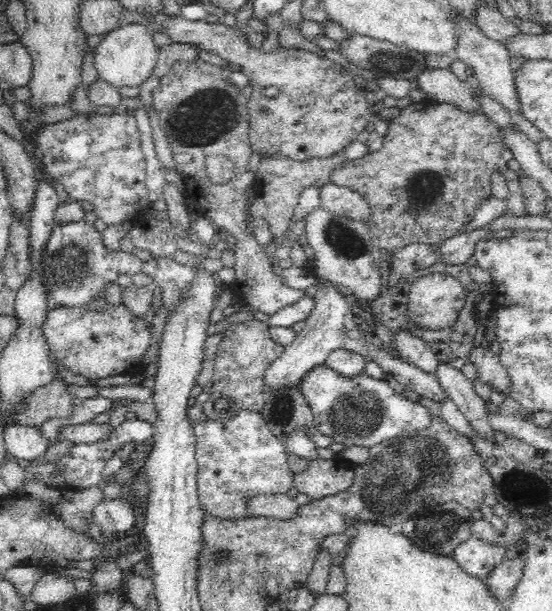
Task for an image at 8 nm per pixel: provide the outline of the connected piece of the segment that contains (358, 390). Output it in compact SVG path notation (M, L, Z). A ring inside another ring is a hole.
M319 364L301 378L299 391L311 407L311 428L342 442L346 447L371 448L385 440L397 440L405 432L428 427L435 418L428 409L395 392L384 379L375 379L363 372L359 377L345 378L334 370Z

